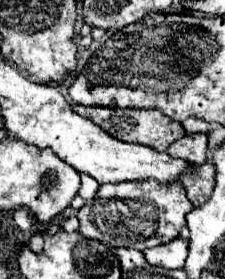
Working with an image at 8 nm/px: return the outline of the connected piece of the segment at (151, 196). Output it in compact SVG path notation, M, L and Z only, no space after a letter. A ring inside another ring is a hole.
M155 179L105 183L95 193L93 201L77 211L81 233L89 239L105 241L109 247L135 247L139 251L169 243L185 225L185 215L191 201L181 183L159 183Z

